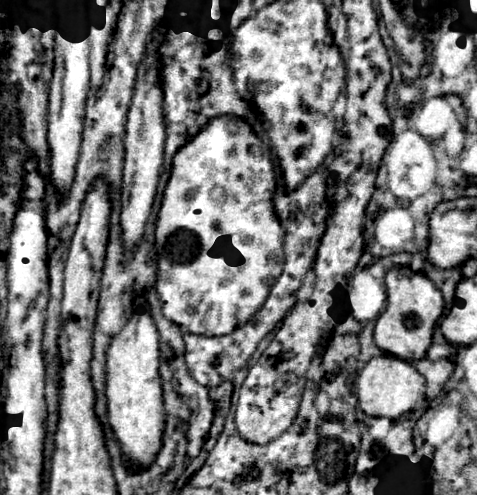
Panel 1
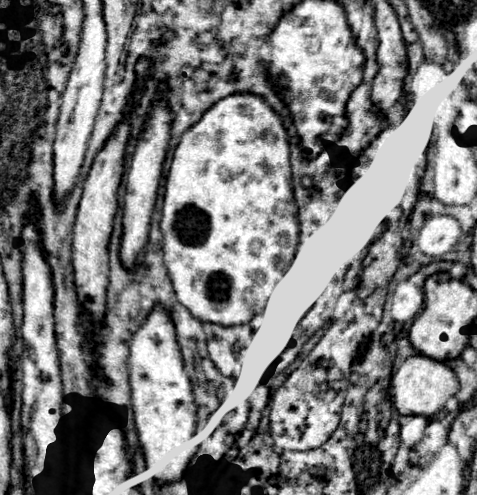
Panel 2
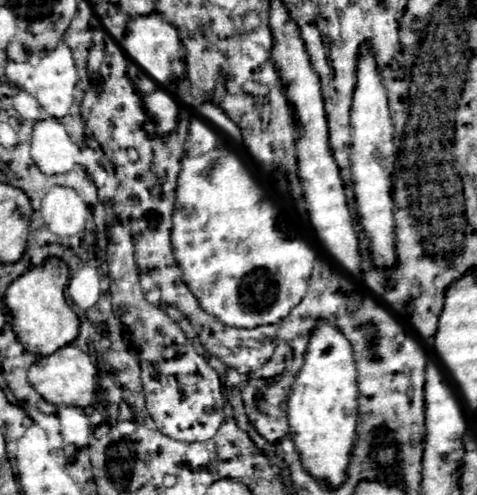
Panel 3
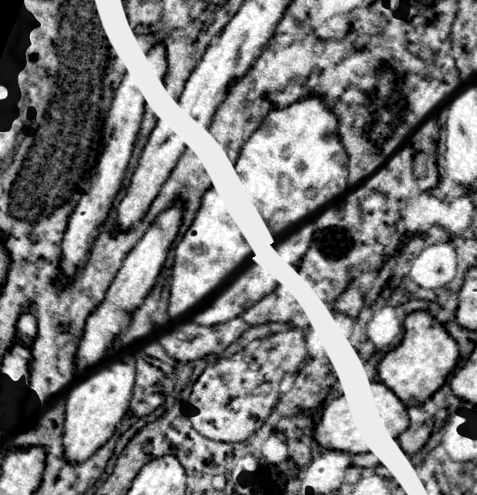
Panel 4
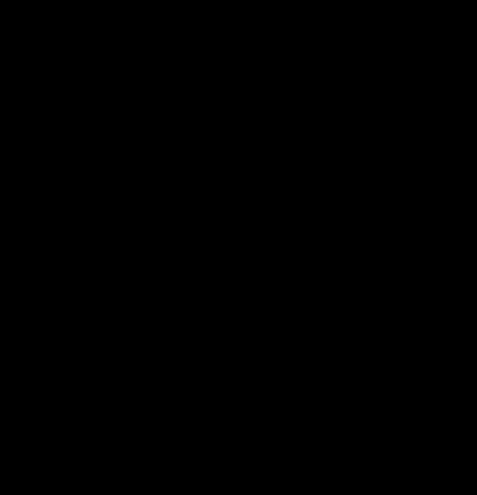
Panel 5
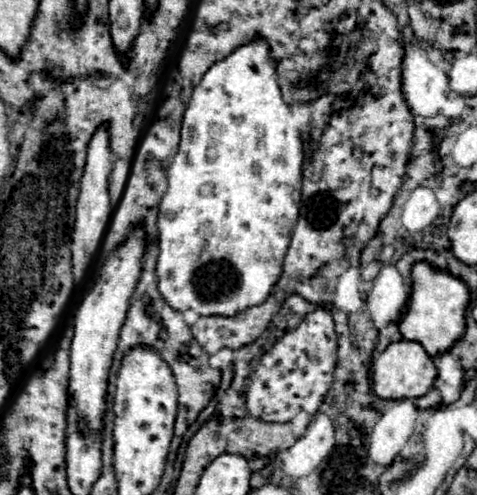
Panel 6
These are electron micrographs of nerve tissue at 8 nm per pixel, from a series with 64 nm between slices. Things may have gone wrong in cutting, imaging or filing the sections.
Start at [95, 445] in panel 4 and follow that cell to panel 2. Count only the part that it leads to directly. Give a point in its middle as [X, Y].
[164, 411]

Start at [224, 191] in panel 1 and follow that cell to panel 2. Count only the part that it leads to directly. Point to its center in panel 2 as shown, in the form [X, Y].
[229, 230]

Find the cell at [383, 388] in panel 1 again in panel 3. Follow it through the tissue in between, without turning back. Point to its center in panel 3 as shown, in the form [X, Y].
[69, 377]

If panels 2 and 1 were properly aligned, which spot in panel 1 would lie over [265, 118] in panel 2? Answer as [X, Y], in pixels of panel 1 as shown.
[248, 132]

